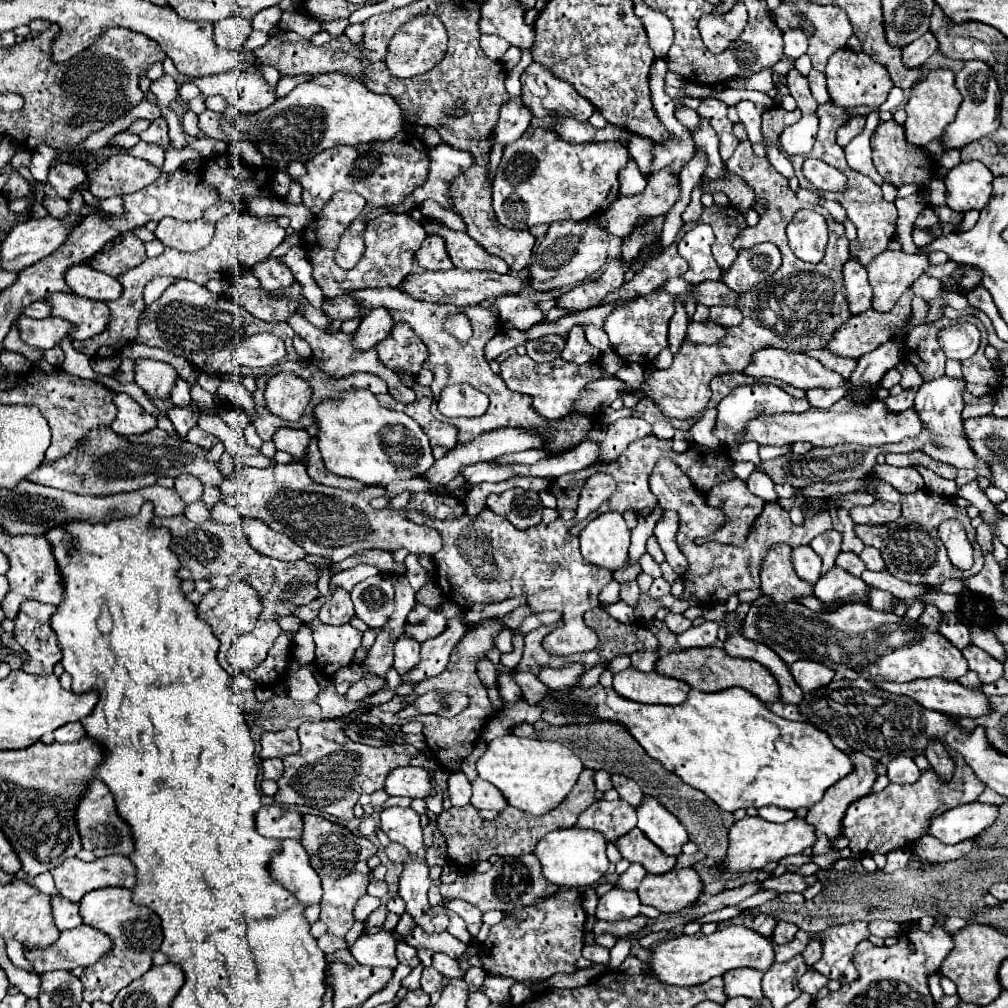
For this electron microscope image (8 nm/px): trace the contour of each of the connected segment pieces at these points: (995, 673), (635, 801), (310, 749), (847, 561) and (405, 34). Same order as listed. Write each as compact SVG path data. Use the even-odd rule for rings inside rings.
M967 645L961 653L967 659L969 669L975 671L983 683L993 683L1003 677L1003 665L991 655L987 655L983 649L975 645Z
M613 775L613 787L619 793L619 797L623 801L627 801L631 807L637 809L641 805L643 793L641 793L641 789L637 787L637 783L633 779L627 779L623 775Z
M341 719L299 725L301 749L299 753L283 759L285 771L277 781L279 791L273 797L275 803L307 805L347 821L353 819L353 807L359 795L383 789L385 775L391 769L409 765L409 761L419 755L419 751L413 745L407 745L407 751L403 751L399 745L367 747L367 745L353 743L349 737L345 737L343 725L347 725L347 721Z
M839 553L835 559L835 565L849 571L855 577L859 577L861 571L865 571L865 563L861 563L861 559L855 553Z
M419 15L405 23L390 40L385 62L395 77L415 77L435 67L447 49L447 31L435 15Z

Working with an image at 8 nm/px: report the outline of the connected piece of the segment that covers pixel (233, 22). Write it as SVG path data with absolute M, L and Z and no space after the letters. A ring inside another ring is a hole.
M225 17L215 23L215 43L221 49L237 51L245 45L251 31L253 31L251 21L237 19L237 17Z

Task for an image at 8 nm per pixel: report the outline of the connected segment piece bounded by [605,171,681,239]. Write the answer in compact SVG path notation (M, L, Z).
M659 171L655 177L647 179L645 191L633 197L617 197L611 207L605 211L607 215L607 231L615 237L629 237L633 233L633 225L639 217L655 217L665 215L675 201L679 199L681 187L675 185L675 177L669 171Z

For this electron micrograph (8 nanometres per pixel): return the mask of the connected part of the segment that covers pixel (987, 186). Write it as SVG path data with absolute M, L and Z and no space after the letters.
M961 163L945 175L947 205L957 213L967 213L971 209L983 209L991 197L993 173L977 163Z

